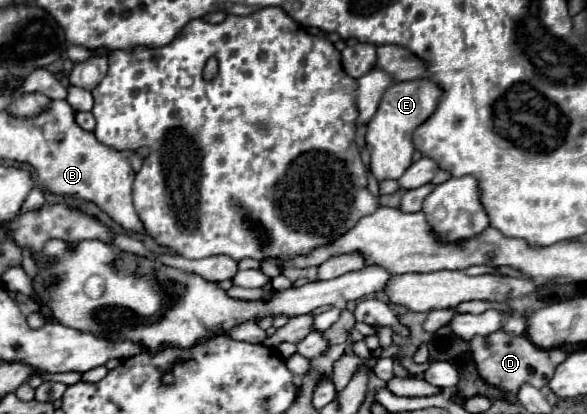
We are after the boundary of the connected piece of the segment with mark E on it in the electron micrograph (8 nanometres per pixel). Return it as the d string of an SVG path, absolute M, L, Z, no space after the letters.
M427 78L395 82L385 90L375 116L367 124L367 136L365 136L367 148L371 152L371 174L378 182L387 179L398 180L399 176L409 168L415 150L411 134L419 124L423 124L433 114L439 98L441 98L439 86Z

